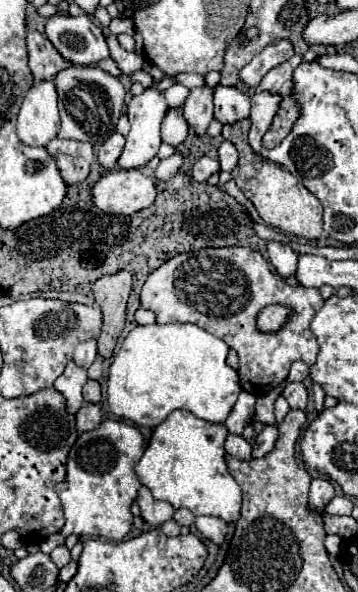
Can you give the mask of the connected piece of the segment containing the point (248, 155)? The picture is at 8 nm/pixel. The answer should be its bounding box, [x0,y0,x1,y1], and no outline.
[222,119,322,241]

